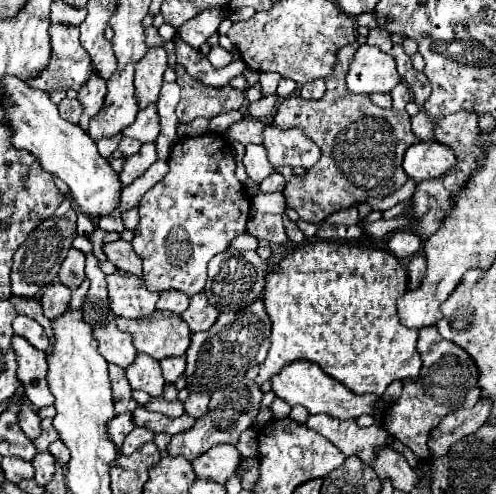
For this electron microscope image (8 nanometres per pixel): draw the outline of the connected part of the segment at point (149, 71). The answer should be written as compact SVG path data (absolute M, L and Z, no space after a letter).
M149 48L143 60L139 60L139 64L135 66L135 90L141 108L151 102L157 102L165 68L167 52L163 48Z

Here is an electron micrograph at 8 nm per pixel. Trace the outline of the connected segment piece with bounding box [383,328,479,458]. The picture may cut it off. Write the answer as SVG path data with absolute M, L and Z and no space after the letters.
M421 328L417 350L421 354L421 374L419 380L405 380L403 382L403 394L399 400L395 400L383 414L383 428L401 440L407 448L415 452L417 458L427 456L427 436L435 424L439 424L451 410L449 404L439 402L435 396L463 396L463 408L473 408L479 402L479 392L475 392L475 364L471 364L471 358L455 346L443 340L437 332L437 328Z

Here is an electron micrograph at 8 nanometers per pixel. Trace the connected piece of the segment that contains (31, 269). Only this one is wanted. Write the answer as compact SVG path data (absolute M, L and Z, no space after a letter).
M69 210L65 214L65 218L47 218L47 220L43 220L27 236L25 244L19 246L19 250L15 252L15 258L13 258L15 262L13 262L13 270L11 270L11 288L13 288L13 294L21 294L21 296L39 294L47 284L55 282L59 266L65 260L69 248L73 246L75 232L77 232L75 210Z

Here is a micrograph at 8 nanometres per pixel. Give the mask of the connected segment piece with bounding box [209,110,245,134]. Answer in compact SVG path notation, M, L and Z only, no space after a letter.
M241 110L213 116L213 118L209 120L209 130L211 130L211 132L217 132L217 134L223 134L233 122L239 122L239 120L243 120L243 118L245 118L245 114L243 114Z

